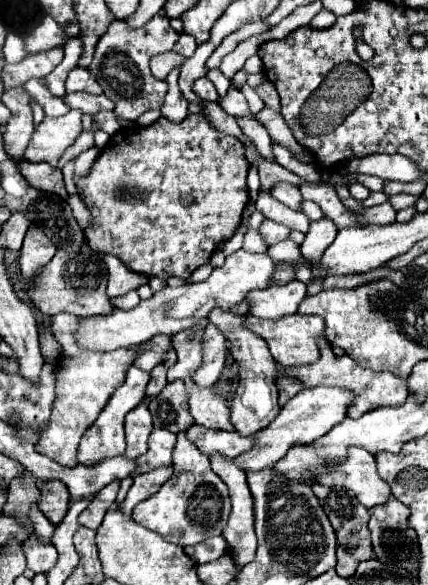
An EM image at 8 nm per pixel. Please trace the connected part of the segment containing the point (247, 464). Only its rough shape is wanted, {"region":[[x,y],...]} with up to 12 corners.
{"region":[[303,390],[283,406],[257,446],[233,462],[263,470],[295,442],[327,434],[347,416],[355,394]]}

